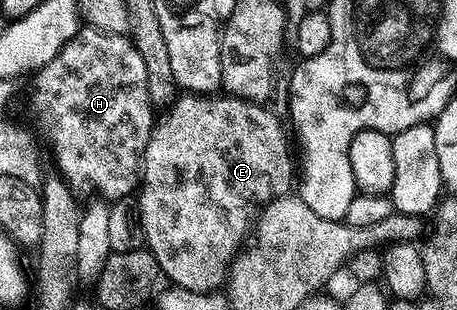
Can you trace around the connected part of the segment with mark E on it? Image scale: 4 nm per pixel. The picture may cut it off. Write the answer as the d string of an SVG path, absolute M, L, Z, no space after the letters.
M181 94L173 103L164 109L165 112L156 117L153 131L149 134L149 141L145 147L145 155L141 158L139 173L139 187L135 192L137 210L141 213L141 229L145 235L143 244L153 255L160 275L169 279L168 283L174 288L183 290L216 293L226 283L231 272L231 265L237 259L245 239L250 239L255 225L258 223L262 211L268 208L273 200L281 196L290 195L293 184L293 156L289 153L289 140L281 129L281 124L268 112L268 107L253 104L249 100L240 100L237 96L228 94Z

